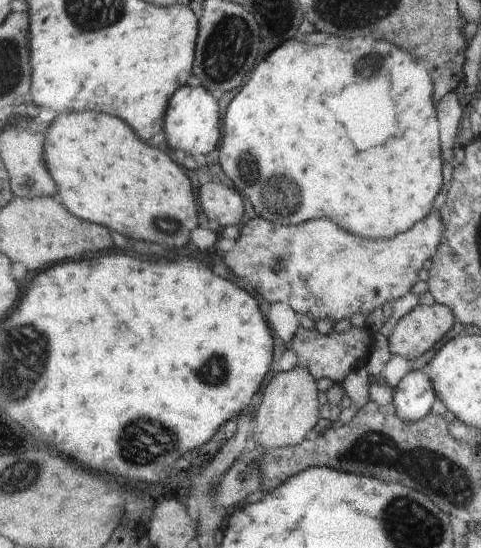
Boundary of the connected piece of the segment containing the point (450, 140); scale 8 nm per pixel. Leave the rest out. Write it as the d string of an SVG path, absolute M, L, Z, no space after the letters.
M454 92L445 93L440 101L434 107L434 111L436 111L436 119L438 119L438 133L440 133L440 155L442 163L449 162L451 164L454 163L453 155L452 155L452 147L456 142L456 137L458 135L458 131L460 128L458 127L458 123L460 123L463 112L458 105L458 101L456 100L456 96Z

